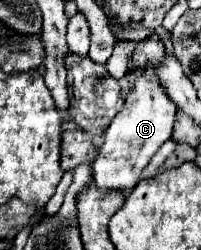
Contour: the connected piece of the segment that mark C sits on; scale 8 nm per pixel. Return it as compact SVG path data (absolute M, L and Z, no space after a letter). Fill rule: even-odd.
M148 38L132 56L132 64L136 80L134 86L128 90L124 108L116 114L116 118L110 122L110 126L104 130L104 142L98 148L98 156L92 164L94 174L120 174L120 192L128 194L134 184L140 182L142 170L148 166L150 158L158 152L158 148L172 136L172 126L178 114L178 106L166 96L162 86L158 84L156 72L160 70L162 56L166 54L166 48L162 40Z

